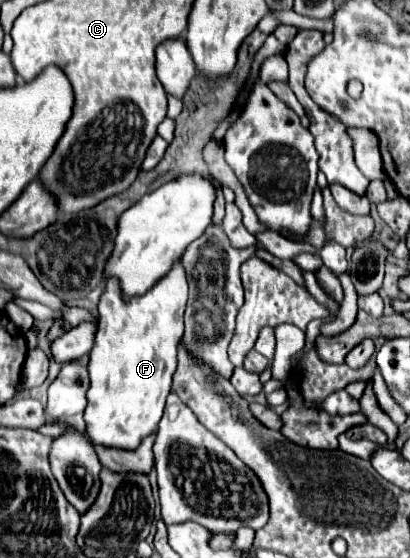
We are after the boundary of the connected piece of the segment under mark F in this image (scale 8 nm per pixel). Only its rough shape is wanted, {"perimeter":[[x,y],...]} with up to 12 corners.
{"perimeter":[[187,278],[99,300],[85,432],[137,450],[157,430]]}

